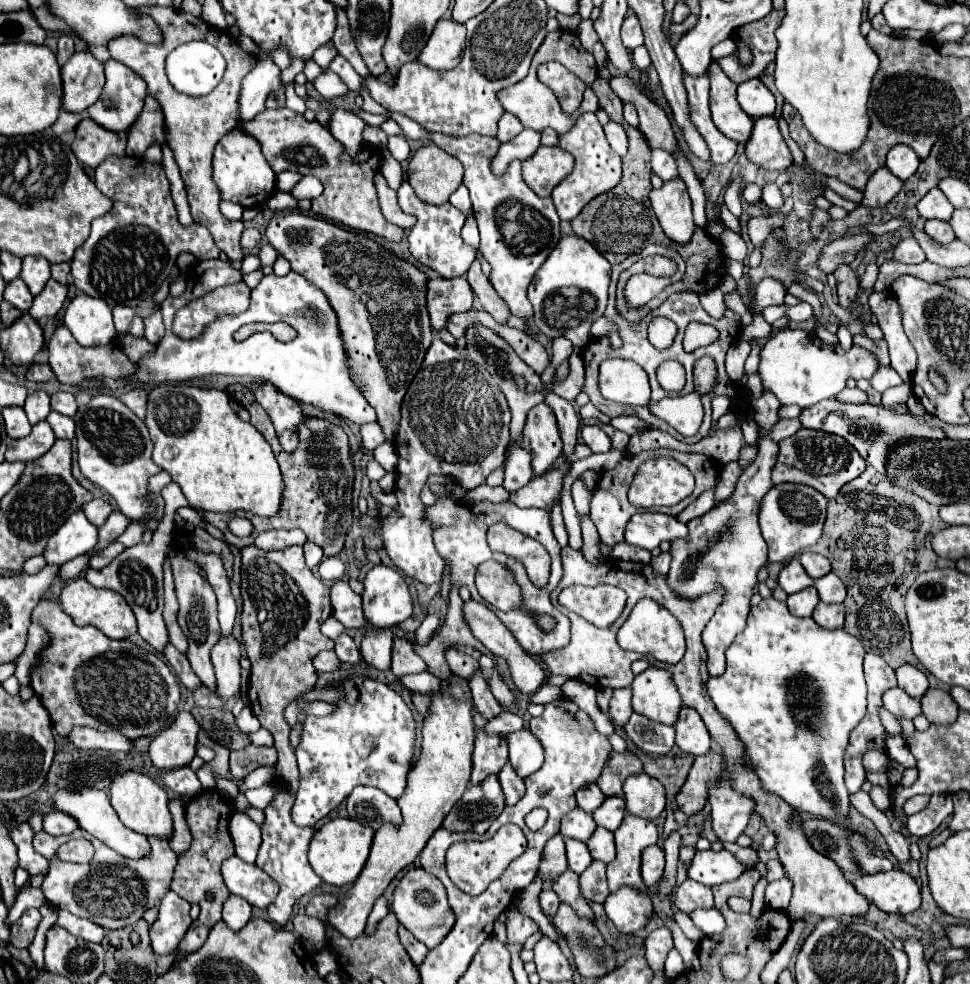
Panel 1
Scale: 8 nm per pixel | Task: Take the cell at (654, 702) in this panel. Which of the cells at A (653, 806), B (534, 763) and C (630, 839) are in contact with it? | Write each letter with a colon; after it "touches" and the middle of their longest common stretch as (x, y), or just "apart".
A: apart
B: apart
C: apart

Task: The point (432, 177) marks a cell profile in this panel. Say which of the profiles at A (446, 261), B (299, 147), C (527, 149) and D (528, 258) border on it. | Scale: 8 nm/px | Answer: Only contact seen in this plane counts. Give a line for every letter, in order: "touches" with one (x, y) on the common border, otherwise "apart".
A: touches (420, 198)
B: apart
C: apart
D: touches (450, 155)

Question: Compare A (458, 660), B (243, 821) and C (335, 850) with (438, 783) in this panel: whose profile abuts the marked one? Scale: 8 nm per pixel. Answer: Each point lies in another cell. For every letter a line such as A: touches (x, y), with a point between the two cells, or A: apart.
A: touches (458, 676)
B: apart
C: touches (366, 858)

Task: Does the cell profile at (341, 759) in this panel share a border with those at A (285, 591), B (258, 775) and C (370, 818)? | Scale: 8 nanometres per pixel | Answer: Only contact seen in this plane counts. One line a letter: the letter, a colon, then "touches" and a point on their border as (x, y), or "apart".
A: touches (298, 771)
B: apart
C: touches (372, 787)

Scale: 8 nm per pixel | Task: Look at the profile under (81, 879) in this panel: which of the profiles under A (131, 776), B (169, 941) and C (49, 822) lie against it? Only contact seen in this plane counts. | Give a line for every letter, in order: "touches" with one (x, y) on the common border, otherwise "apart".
A: touches (159, 836)
B: touches (162, 897)
C: touches (58, 835)

